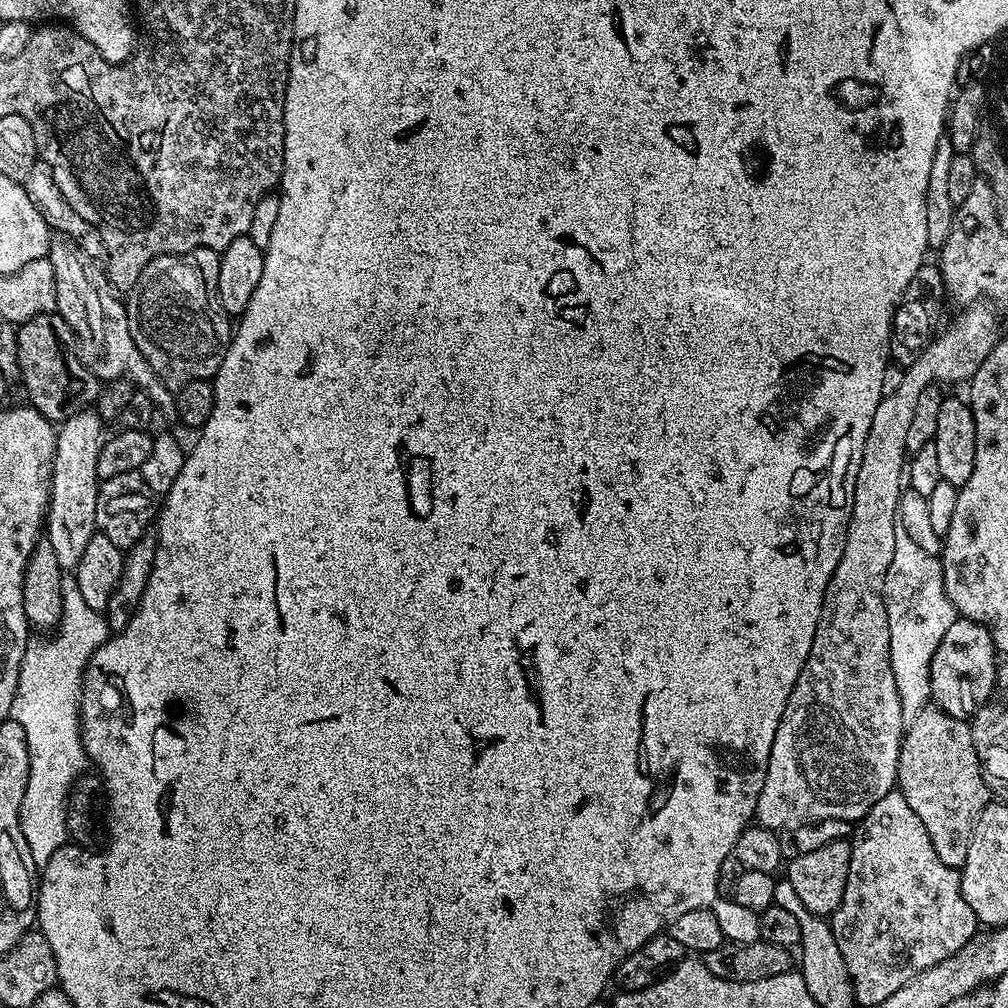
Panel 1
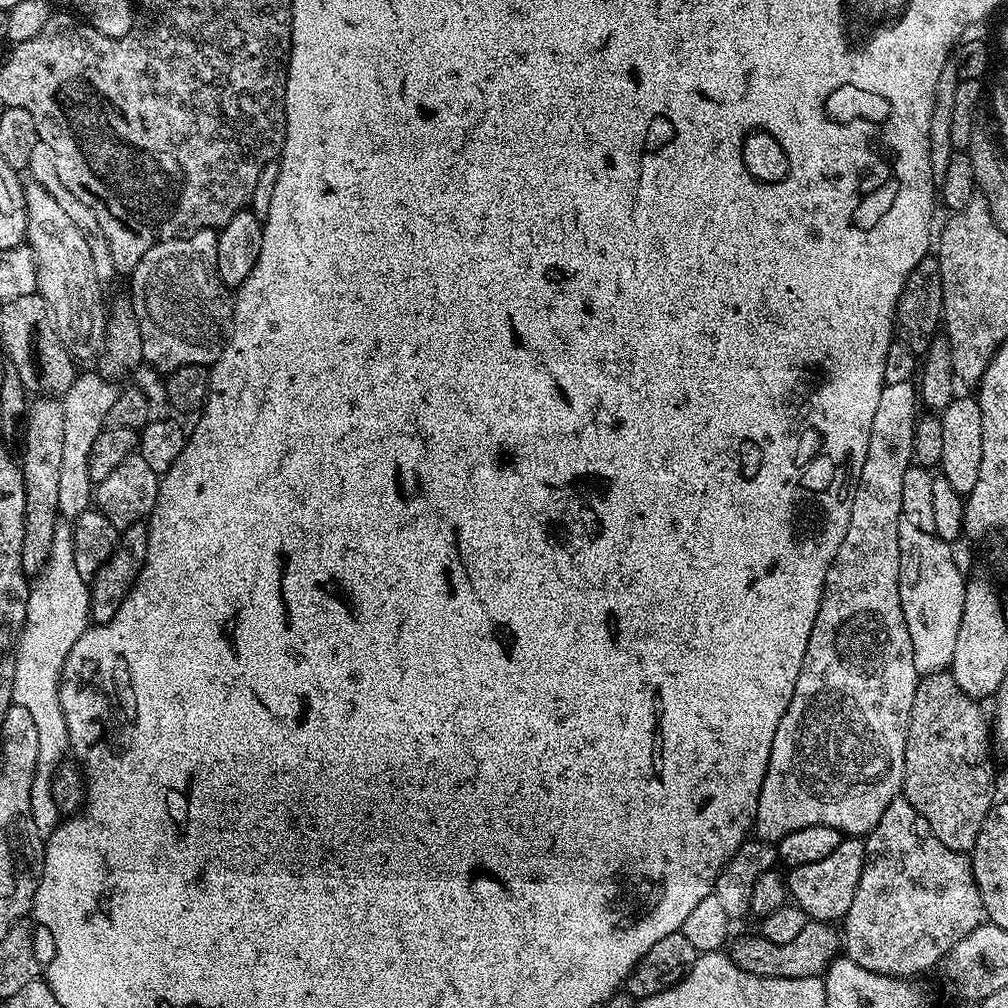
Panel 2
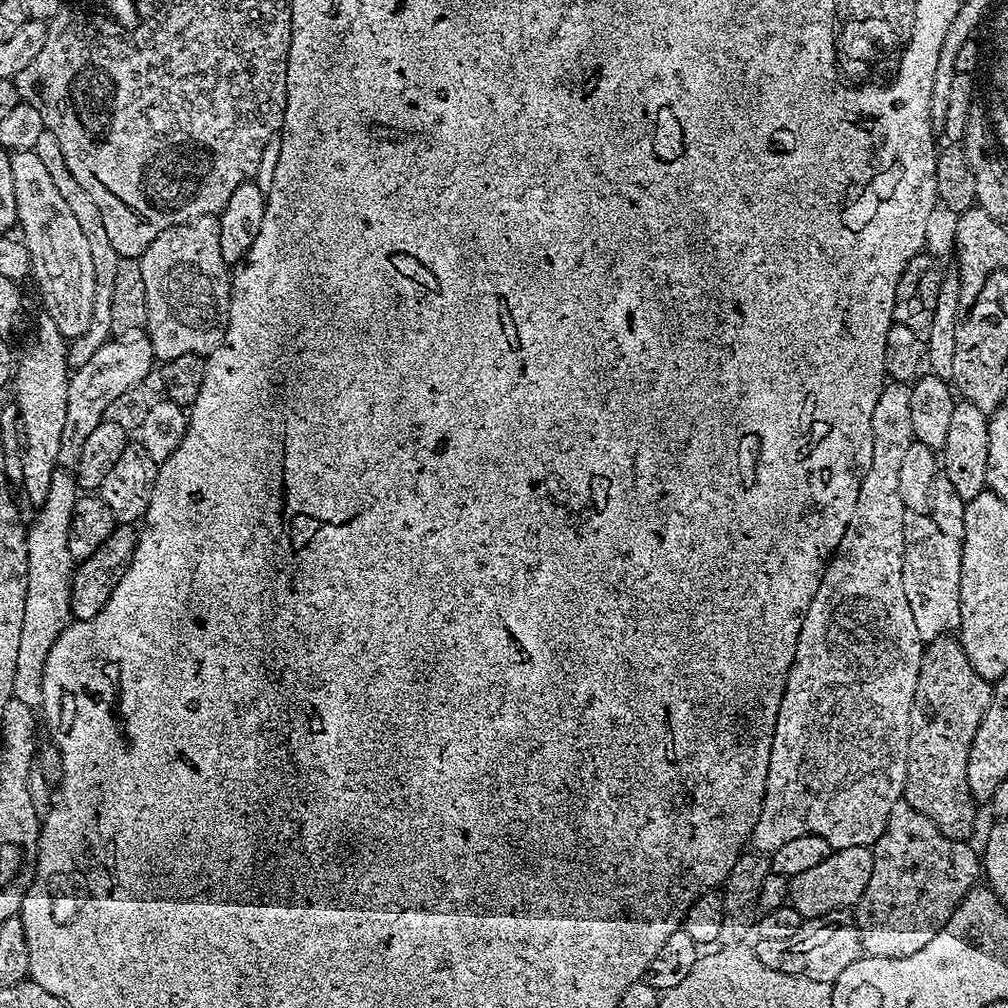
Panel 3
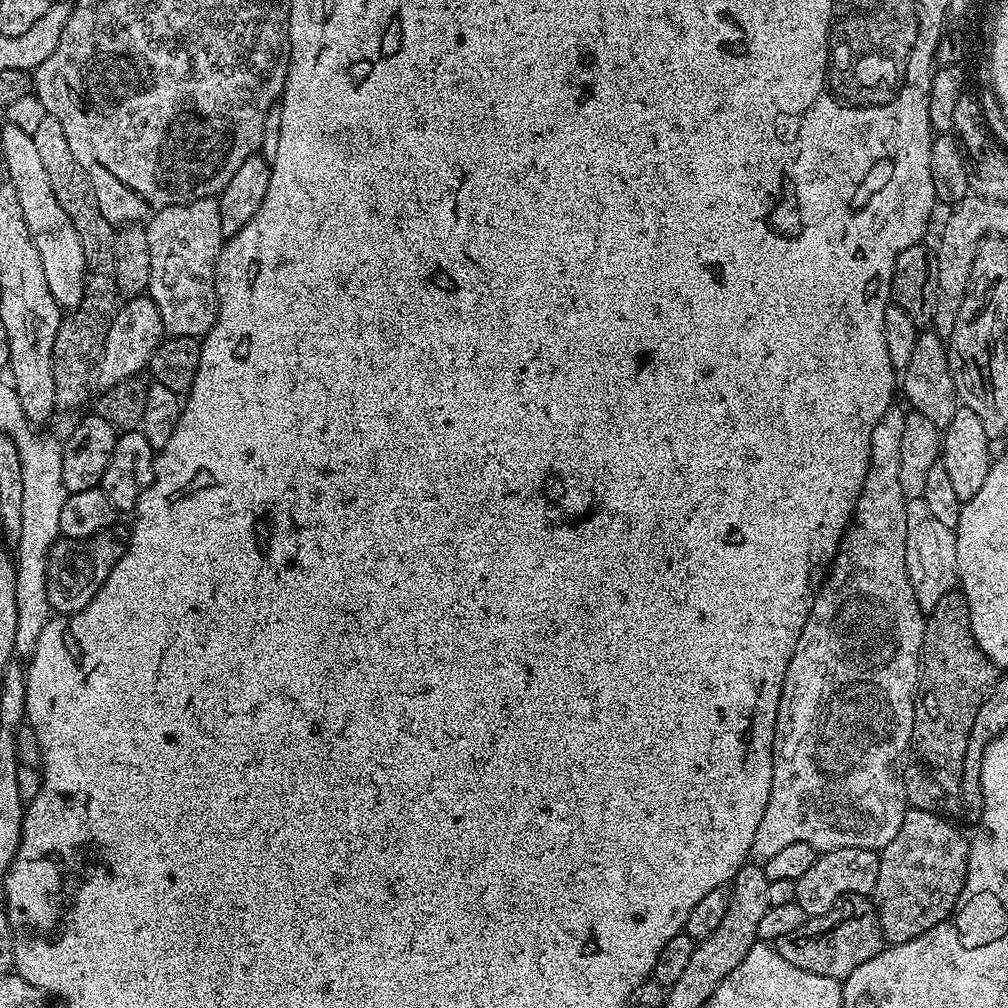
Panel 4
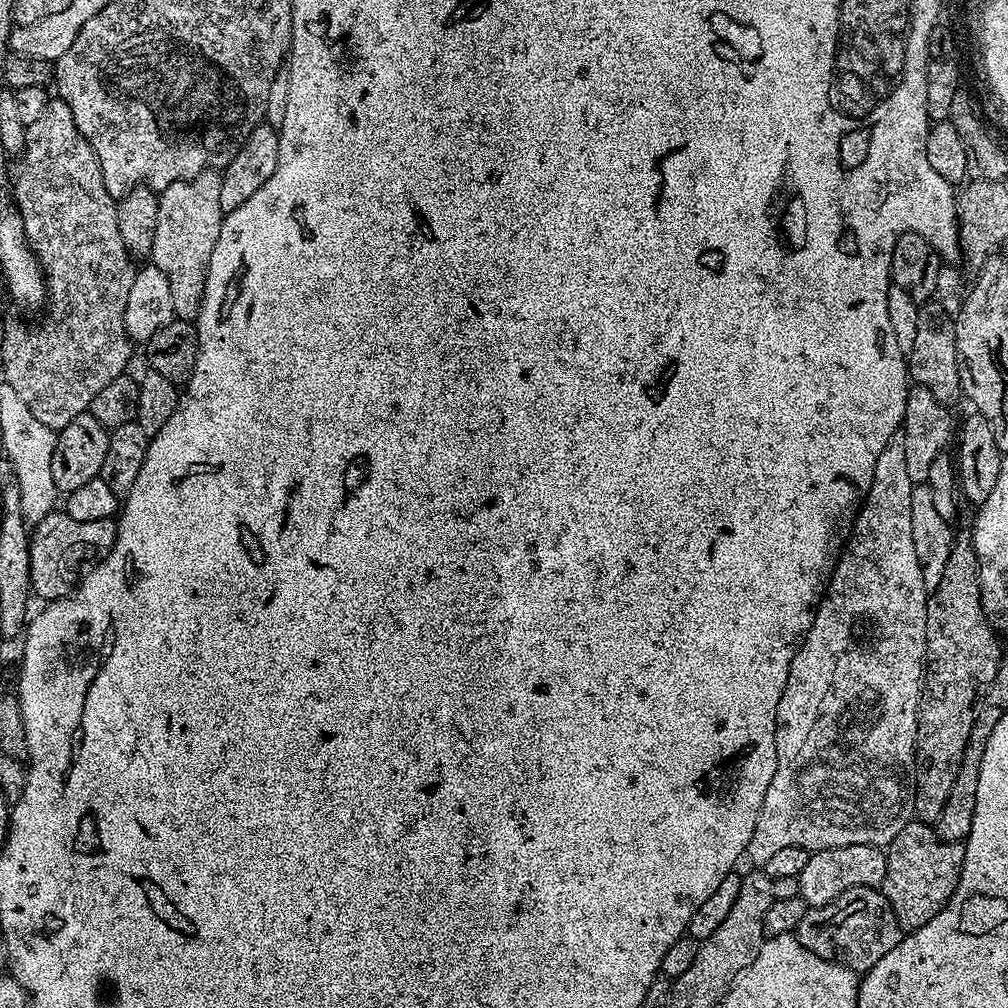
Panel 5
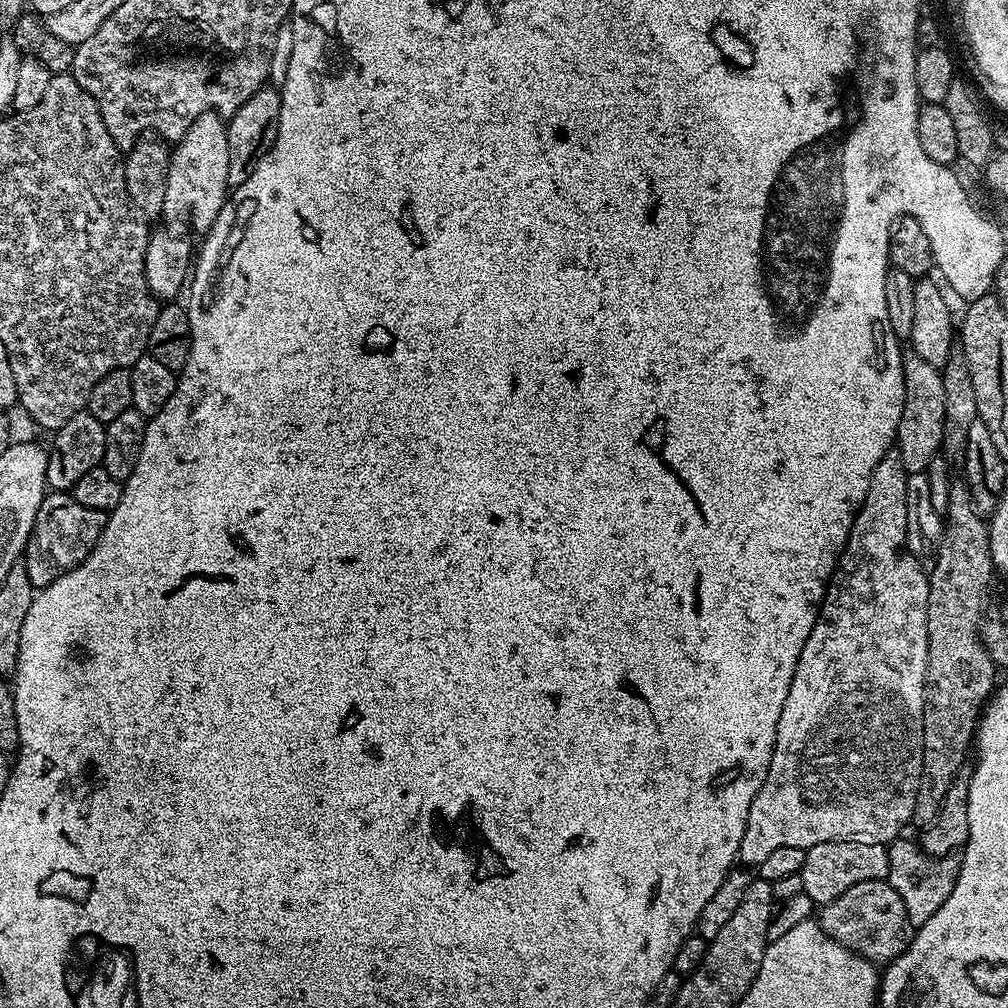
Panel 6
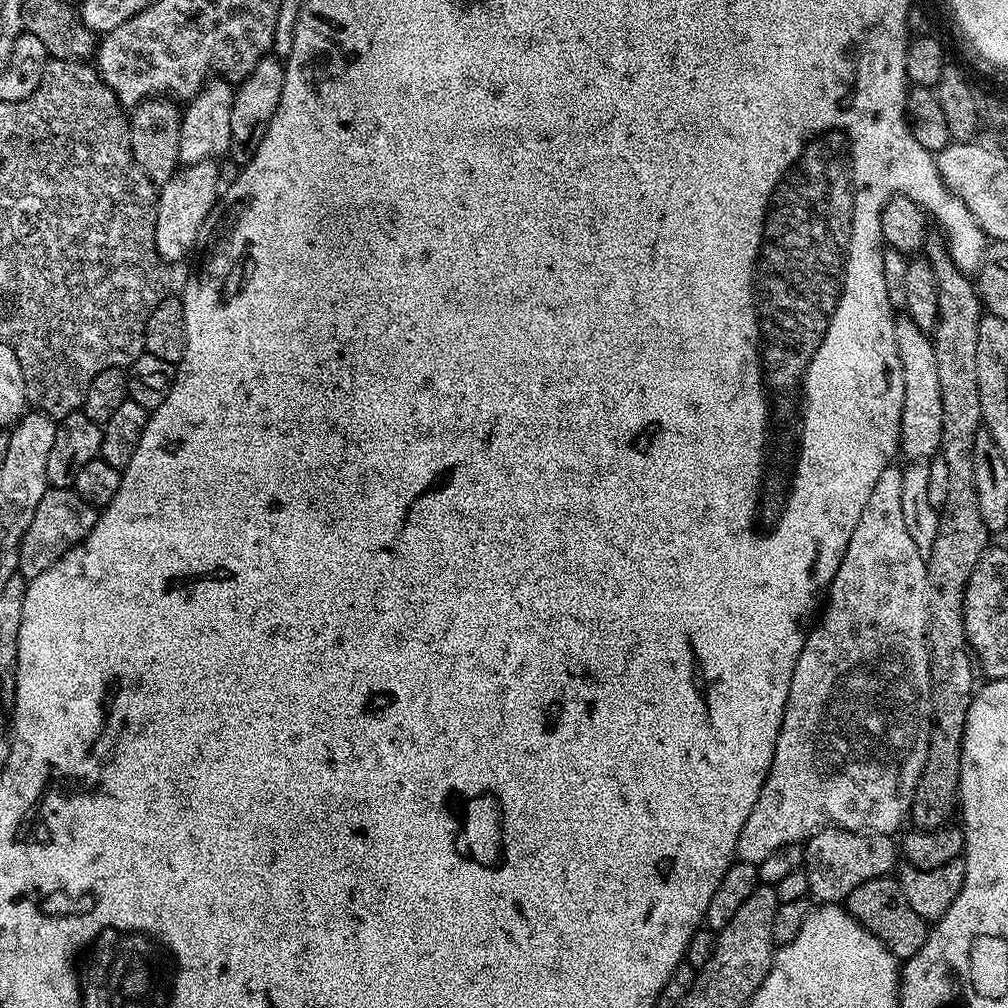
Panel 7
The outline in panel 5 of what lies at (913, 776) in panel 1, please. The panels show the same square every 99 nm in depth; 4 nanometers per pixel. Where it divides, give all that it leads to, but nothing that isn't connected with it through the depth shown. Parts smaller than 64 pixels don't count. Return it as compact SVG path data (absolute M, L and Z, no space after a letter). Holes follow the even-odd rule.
M957 531L952 541L950 558L946 558L946 570L942 570L942 582L938 582L938 586L929 591L926 606L924 683L920 690L920 709L916 715L916 762L912 789L912 811L924 822L935 822L938 814L942 814L942 806L946 806L946 797L950 795L950 786L954 786L958 766L962 766L962 754L966 750L966 742L976 717L978 690L992 683L1000 665L1002 649L996 641L997 633L982 610L980 579L976 569L972 537L967 531Z

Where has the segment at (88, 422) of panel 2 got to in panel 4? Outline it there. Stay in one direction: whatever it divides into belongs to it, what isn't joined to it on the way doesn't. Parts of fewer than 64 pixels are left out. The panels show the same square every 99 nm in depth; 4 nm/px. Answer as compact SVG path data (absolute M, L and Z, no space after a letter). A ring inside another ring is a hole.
M145 294L125 299L116 309L116 316L106 334L105 346L98 363L101 385L117 384L139 377L140 371L143 373L147 369L154 350L165 336L158 306L154 306L151 296Z

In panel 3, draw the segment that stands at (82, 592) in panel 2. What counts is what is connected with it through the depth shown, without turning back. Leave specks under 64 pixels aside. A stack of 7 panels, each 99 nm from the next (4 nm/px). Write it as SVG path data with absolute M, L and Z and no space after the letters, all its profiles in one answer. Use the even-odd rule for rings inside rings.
M57 470L50 478L50 494L46 502L38 505L40 512L33 524L27 525L28 573L26 574L26 614L22 614L22 638L18 638L18 662L14 662L14 690L16 698L42 697L42 670L46 666L46 654L58 638L58 634L72 620L70 590L74 561L70 554L70 514L78 495L75 475L68 470Z

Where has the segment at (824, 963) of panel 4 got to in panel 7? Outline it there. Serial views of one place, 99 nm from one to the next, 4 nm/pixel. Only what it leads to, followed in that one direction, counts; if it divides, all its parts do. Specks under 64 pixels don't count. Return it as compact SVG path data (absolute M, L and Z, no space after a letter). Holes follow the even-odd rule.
M891 875L862 882L862 886L849 894L846 907L852 919L857 920L860 927L865 928L868 933L877 936L900 962L922 950L930 931L929 921L924 920L910 907L910 902L906 902L906 894L902 894L900 889L899 879Z

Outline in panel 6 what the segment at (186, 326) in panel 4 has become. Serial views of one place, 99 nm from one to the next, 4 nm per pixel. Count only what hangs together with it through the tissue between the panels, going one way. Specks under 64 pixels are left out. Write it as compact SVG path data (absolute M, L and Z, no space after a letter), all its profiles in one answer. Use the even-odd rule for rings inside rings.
M216 112L202 114L171 149L163 215L172 220L188 220L194 231L207 233L208 227L218 218L224 201L230 195L229 166L230 150L225 117Z

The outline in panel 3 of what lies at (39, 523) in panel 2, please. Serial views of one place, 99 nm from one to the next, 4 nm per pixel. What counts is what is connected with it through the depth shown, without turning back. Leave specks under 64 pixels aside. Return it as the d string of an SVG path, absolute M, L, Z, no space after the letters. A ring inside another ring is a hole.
M40 314L32 337L25 342L24 349L18 352L14 364L14 403L20 411L19 426L24 443L22 461L25 476L19 487L24 490L24 496L32 506L46 502L46 494L50 494L50 478L54 478L60 462L58 446L62 446L62 430L66 426L68 405L68 348L69 341L58 330L58 326L54 326L54 318Z

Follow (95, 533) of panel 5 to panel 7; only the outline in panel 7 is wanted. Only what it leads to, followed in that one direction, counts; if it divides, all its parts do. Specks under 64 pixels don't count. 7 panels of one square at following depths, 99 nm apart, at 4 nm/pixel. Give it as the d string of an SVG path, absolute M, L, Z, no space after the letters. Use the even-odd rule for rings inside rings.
M49 487L44 493L42 502L38 502L38 510L34 510L34 518L30 518L30 526L20 543L20 566L19 574L30 581L38 578L58 562L70 551L76 548L94 530L98 512L91 504L88 504L72 488Z

